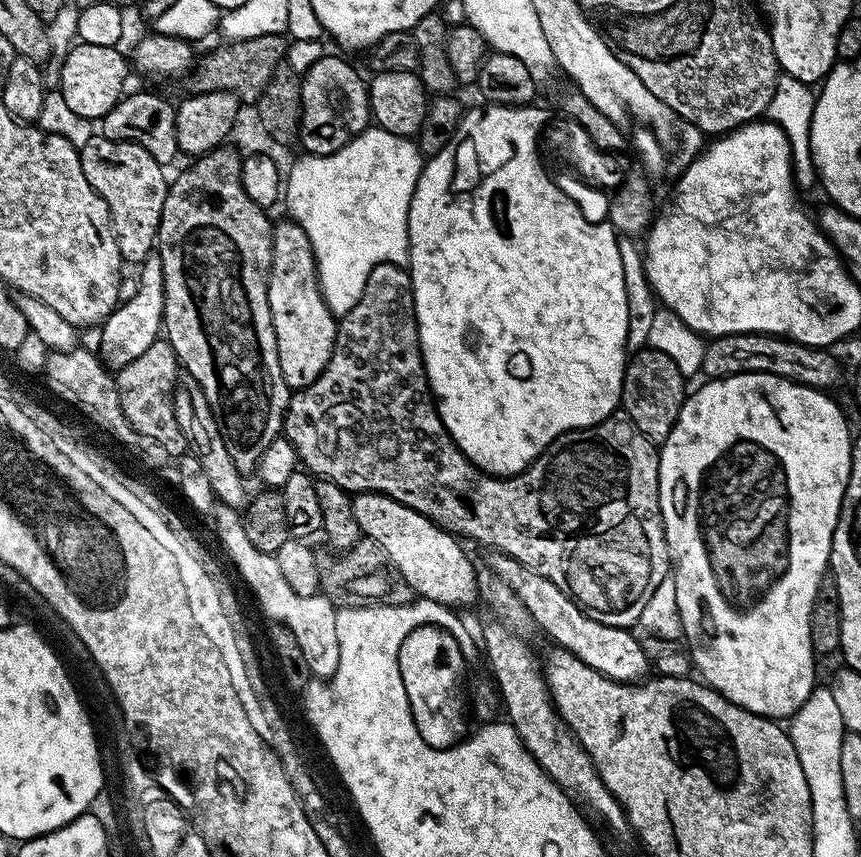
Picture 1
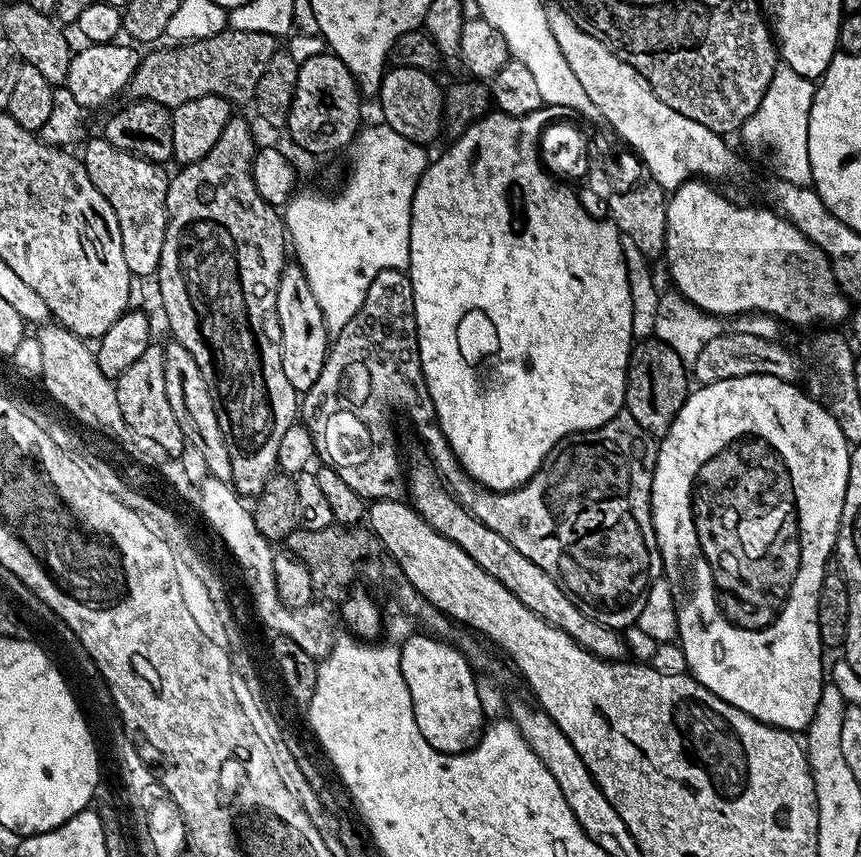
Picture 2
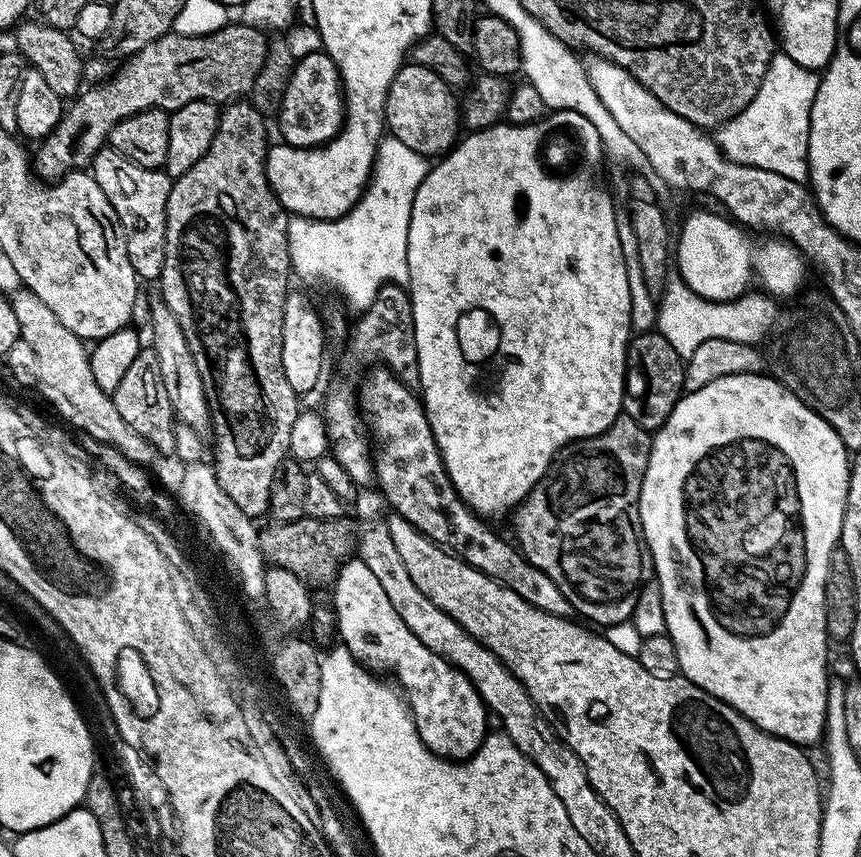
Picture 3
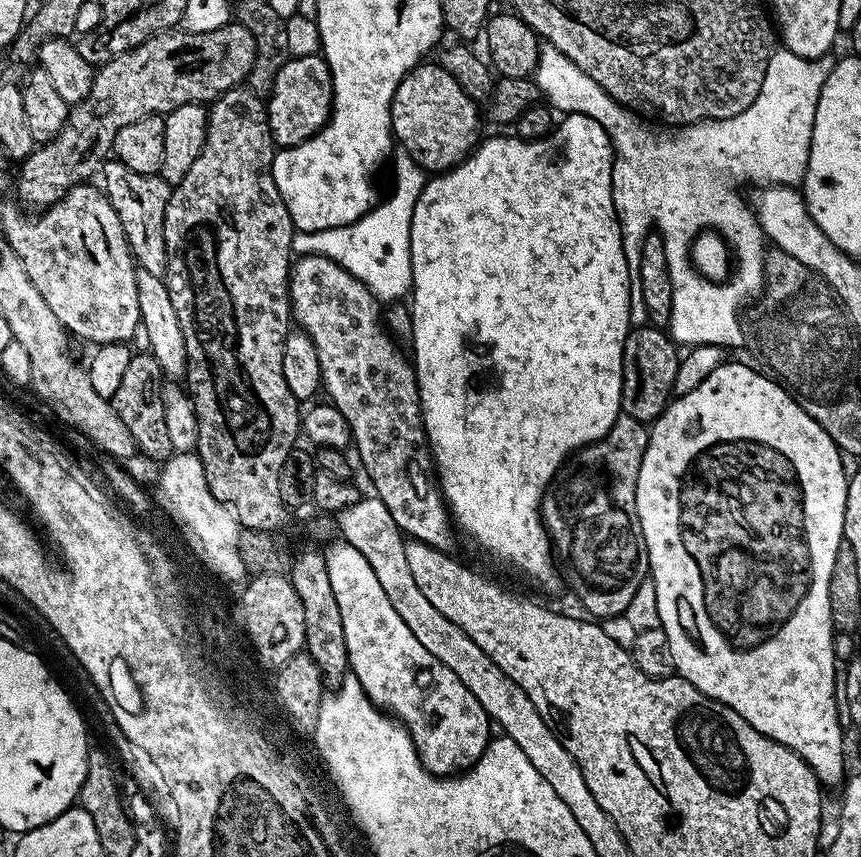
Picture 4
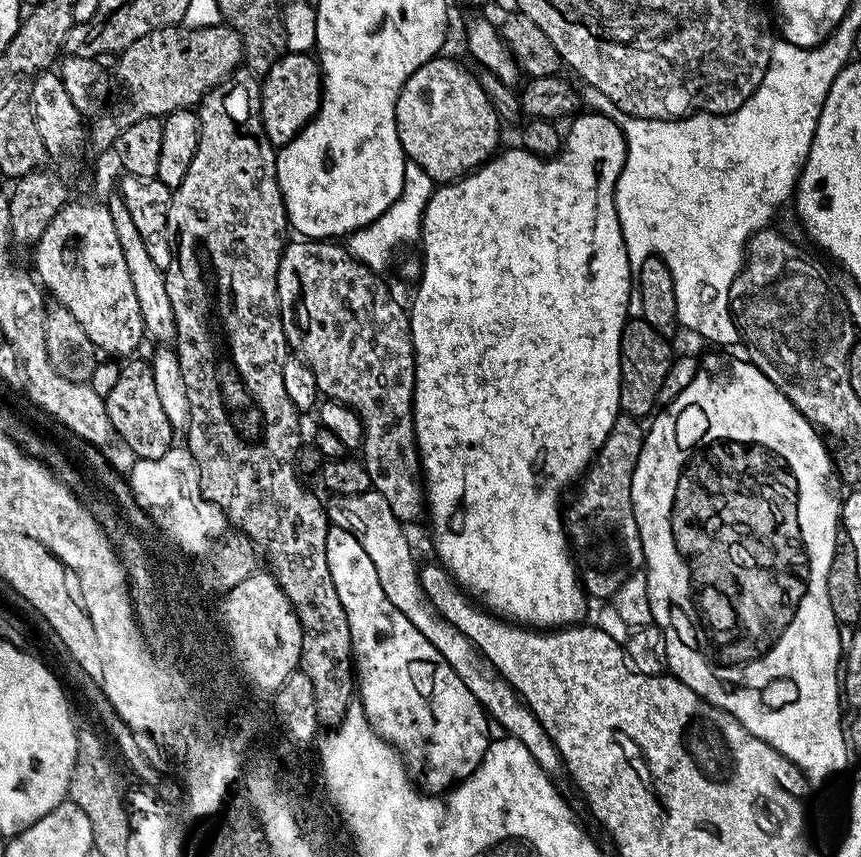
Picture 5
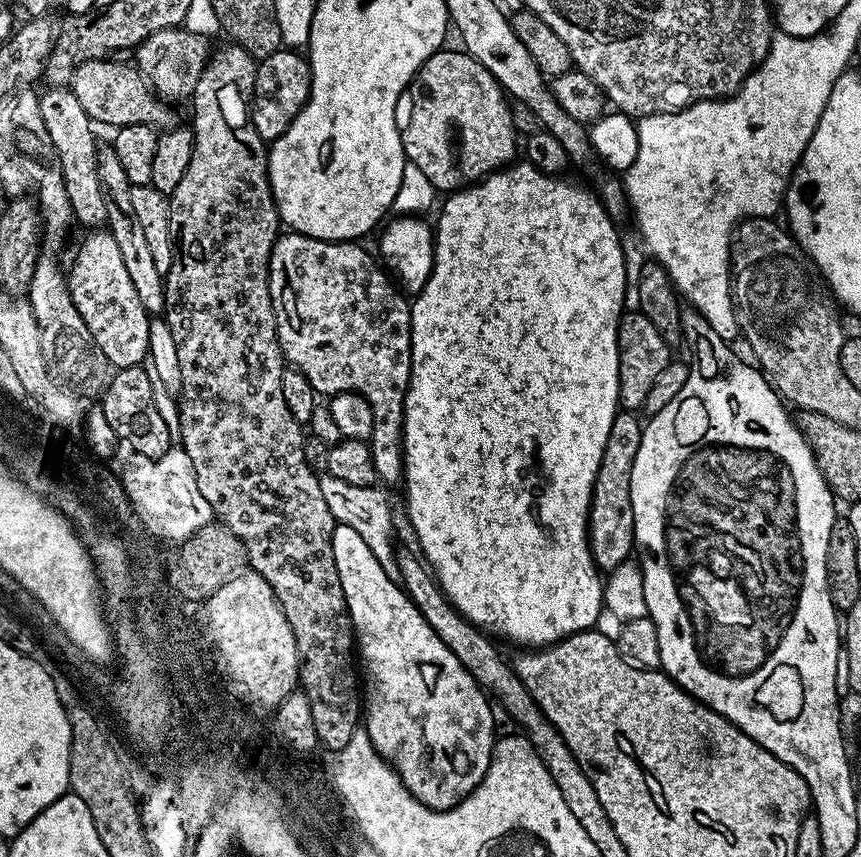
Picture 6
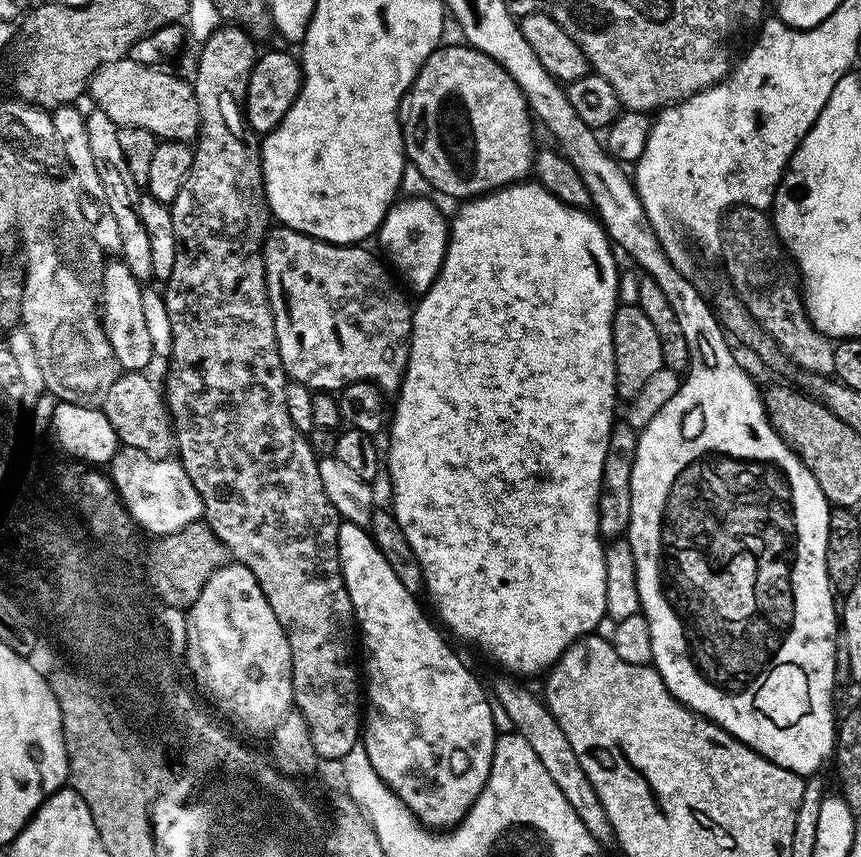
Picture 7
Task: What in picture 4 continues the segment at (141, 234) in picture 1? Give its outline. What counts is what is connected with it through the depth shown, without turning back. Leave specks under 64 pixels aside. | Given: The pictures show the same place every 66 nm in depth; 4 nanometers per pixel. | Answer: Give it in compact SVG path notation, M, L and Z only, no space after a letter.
M108 162L103 165L102 188L105 193L124 192L118 199L120 221L124 224L124 236L128 239L128 247L132 250L135 263L143 271L164 277L168 269L168 251L166 250L166 234L164 219L166 206L170 195L170 185L159 174L147 176L138 174L138 170L130 170L130 166L122 166L118 162Z

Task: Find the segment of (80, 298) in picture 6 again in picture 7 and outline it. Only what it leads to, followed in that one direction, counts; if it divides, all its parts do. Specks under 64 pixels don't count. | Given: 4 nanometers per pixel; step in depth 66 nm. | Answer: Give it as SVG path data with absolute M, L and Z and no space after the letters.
M113 259L113 264L104 268L104 277L101 278L100 300L104 303L102 308L102 323L104 333L114 350L114 358L124 372L144 372L147 364L154 360L151 340L142 314L142 284L141 281L130 274L123 260Z

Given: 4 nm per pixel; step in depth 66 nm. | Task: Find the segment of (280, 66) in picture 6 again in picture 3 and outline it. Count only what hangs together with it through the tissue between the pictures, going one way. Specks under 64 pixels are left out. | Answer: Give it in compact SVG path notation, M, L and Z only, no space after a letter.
M321 50L297 59L292 65L290 82L286 86L284 96L280 100L278 117L280 116L280 136L290 148L318 148L333 140L344 124L344 90L340 86L340 71L330 59L328 53Z

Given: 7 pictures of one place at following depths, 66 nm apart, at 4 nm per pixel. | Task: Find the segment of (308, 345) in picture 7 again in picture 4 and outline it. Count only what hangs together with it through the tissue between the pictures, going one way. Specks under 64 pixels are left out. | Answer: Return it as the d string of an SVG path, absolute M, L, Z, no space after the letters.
M304 254L291 265L288 273L288 302L292 306L292 320L300 323L297 324L299 331L305 332L314 342L323 391L328 391L327 399L348 423L351 443L360 455L360 464L372 483L371 491L380 499L382 506L390 510L390 518L394 518L405 537L420 540L440 552L451 553L458 532L452 513L444 503L432 450L428 447L428 436L424 433L416 370L413 361L400 353L400 344L382 323L381 301L336 260Z

